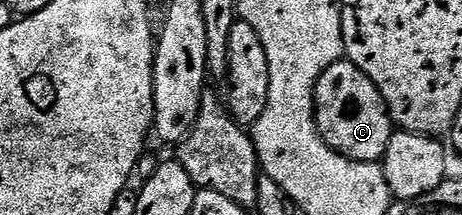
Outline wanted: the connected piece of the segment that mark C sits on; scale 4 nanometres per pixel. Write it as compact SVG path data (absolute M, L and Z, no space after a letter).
M338 60L320 74L314 87L314 118L323 142L341 156L372 164L386 155L392 135L390 112L378 87L349 60Z

